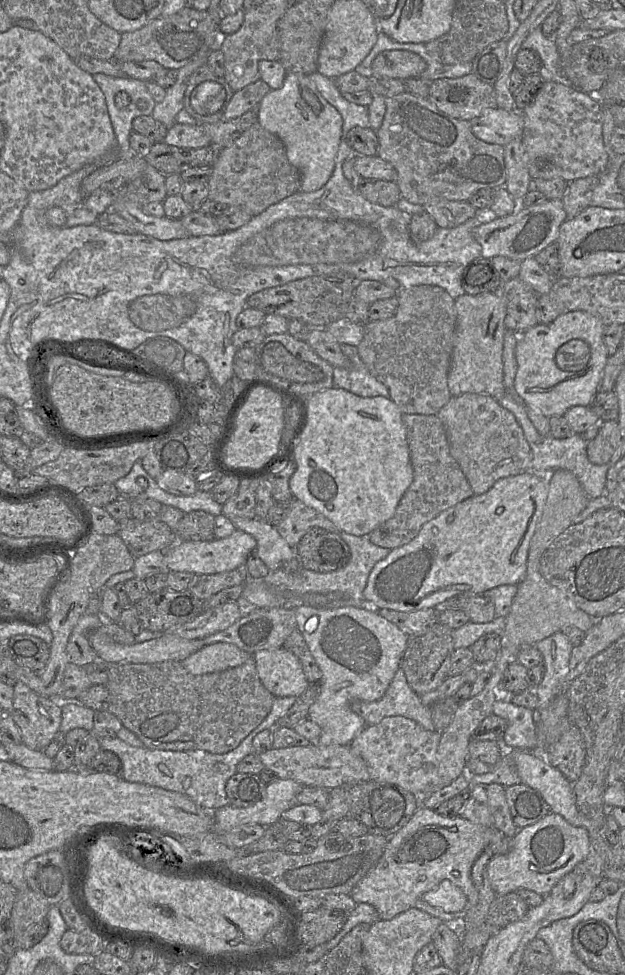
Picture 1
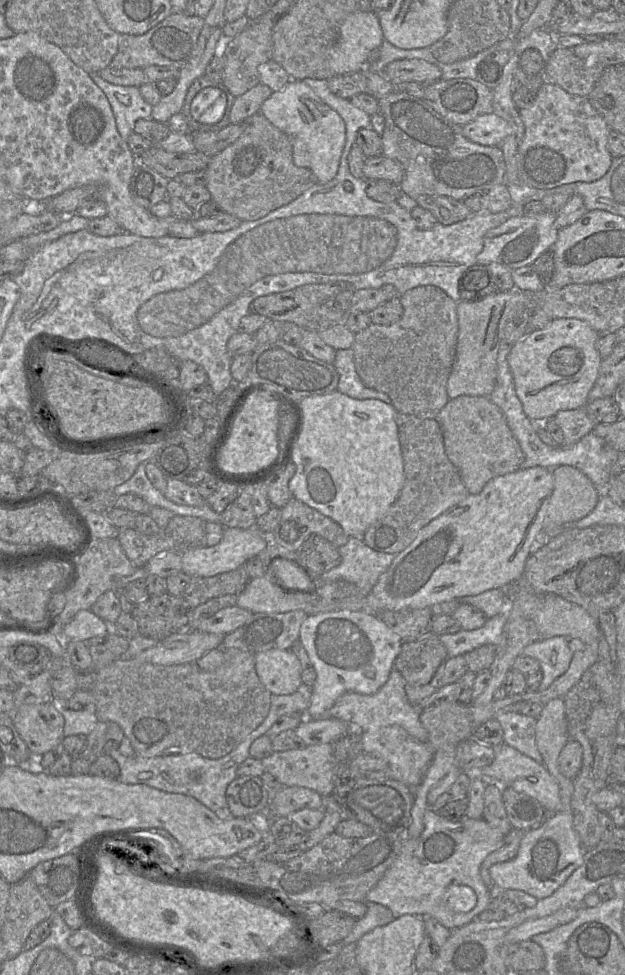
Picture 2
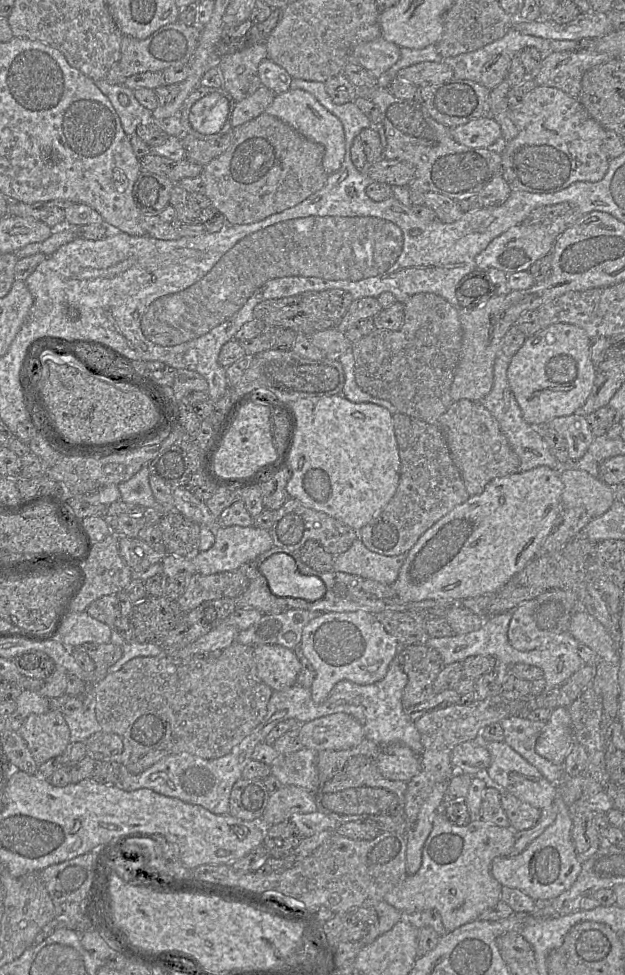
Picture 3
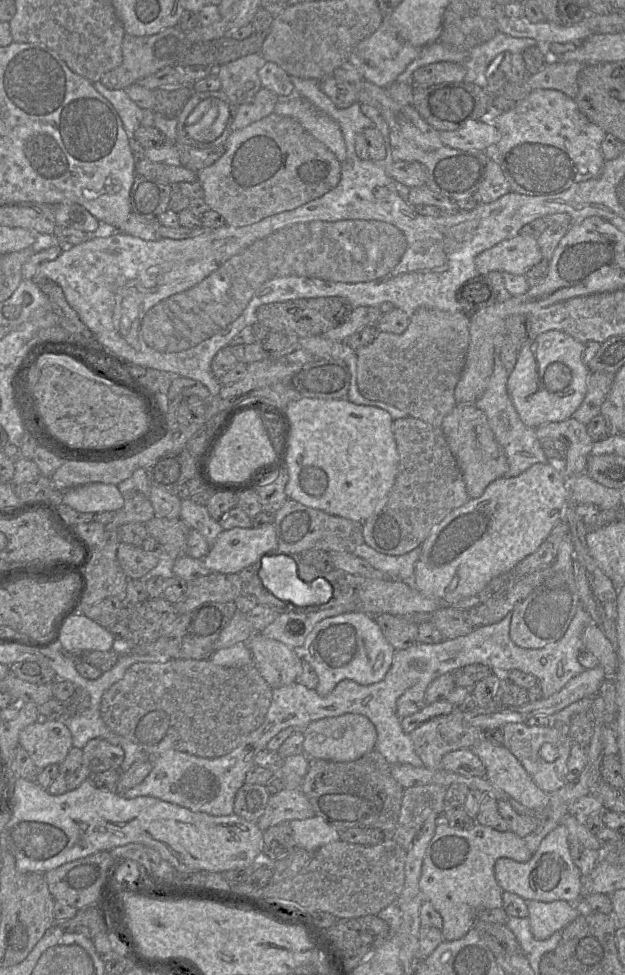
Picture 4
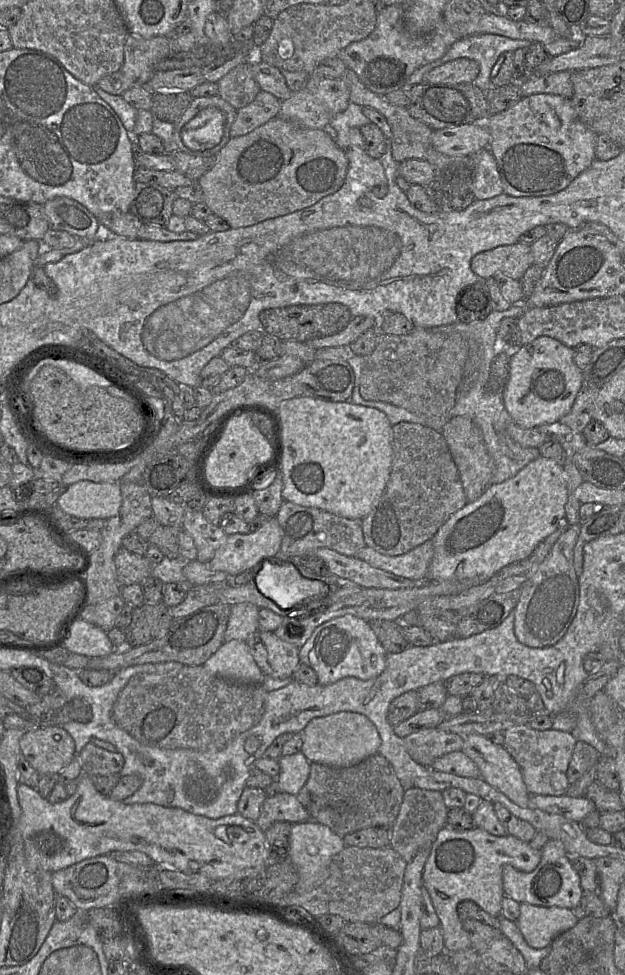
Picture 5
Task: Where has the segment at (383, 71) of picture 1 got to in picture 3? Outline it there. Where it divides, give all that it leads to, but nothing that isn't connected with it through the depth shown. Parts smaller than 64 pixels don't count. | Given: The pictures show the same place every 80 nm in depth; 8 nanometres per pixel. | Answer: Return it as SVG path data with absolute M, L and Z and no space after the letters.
M426 61L400 69L396 78L408 81L419 88L443 83L453 79L454 74L453 69L445 63Z

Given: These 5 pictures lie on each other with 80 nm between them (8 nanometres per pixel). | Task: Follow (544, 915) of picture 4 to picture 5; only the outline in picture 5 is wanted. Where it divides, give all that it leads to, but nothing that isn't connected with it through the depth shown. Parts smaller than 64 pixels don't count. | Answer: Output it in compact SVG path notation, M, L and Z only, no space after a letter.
M520 903L519 917L515 922L526 943L538 949L550 945L556 936L573 927L577 921L569 908Z

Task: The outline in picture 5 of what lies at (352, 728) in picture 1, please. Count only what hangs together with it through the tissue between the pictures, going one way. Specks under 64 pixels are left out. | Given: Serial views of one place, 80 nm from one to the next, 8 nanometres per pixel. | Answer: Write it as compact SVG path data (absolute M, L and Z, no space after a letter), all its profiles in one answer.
M346 614L333 618L315 628L299 649L302 664L310 666L318 676L318 684L330 685L346 677L370 680L385 670L387 652L368 621Z

